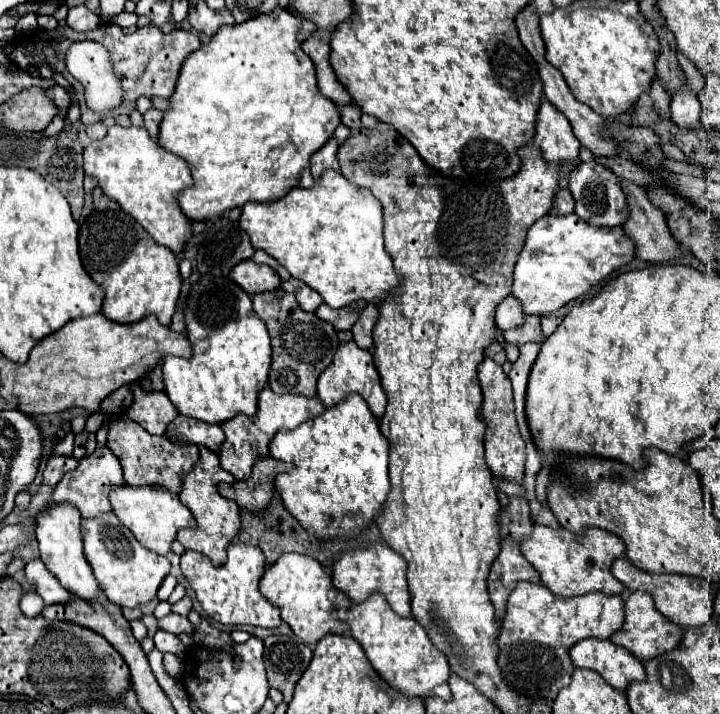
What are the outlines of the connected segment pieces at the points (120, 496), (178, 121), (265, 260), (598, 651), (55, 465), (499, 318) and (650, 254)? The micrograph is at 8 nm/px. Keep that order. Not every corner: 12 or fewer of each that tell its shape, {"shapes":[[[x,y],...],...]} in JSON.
{"shapes":[[[119,486],[113,512],[151,552],[165,556],[195,518],[165,488]],[[277,8],[181,66],[159,144],[191,222],[299,184],[341,124]],[[255,250],[252,260],[273,268],[281,280],[291,278],[289,272],[262,250]],[[585,638],[575,666],[621,692],[645,680],[643,664],[611,640]],[[51,456],[43,484],[55,488],[63,474],[75,470],[73,456]],[[507,296],[495,314],[499,330],[523,324],[523,312],[513,296]],[[621,178],[635,256],[665,262],[679,254],[663,212],[645,188]]]}

